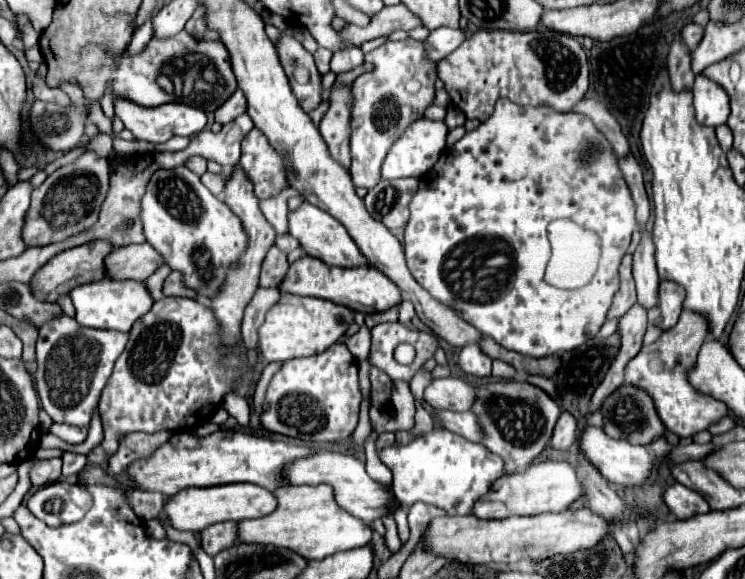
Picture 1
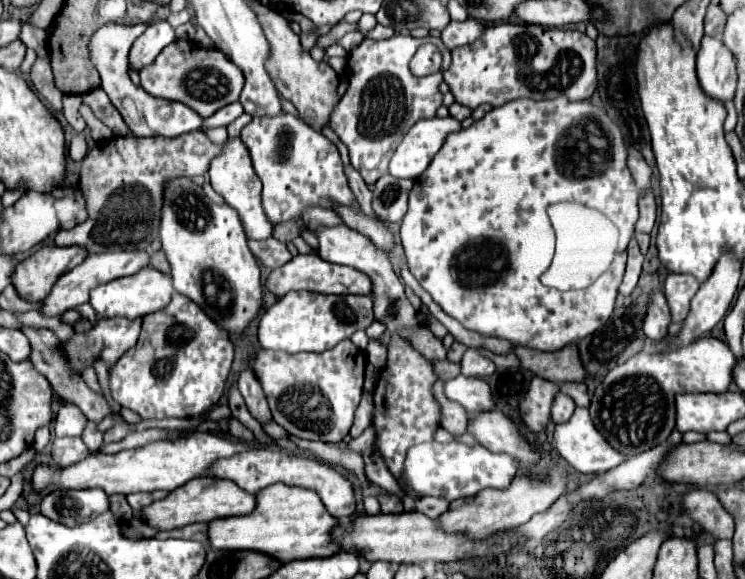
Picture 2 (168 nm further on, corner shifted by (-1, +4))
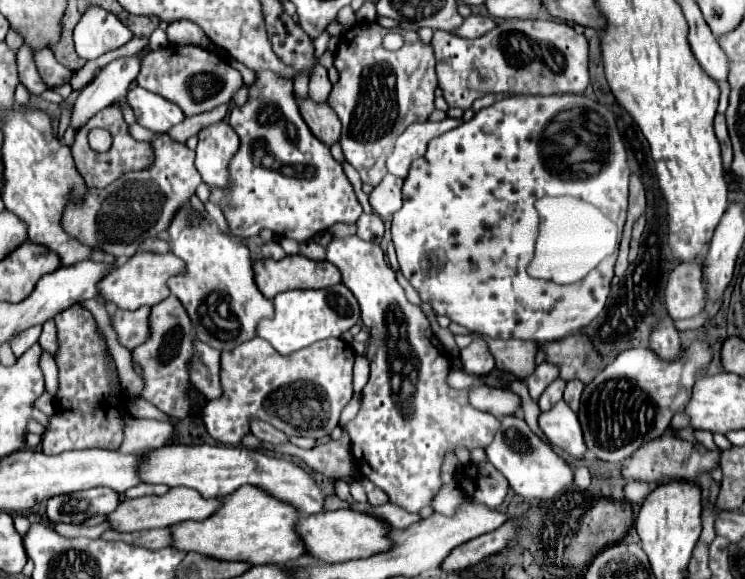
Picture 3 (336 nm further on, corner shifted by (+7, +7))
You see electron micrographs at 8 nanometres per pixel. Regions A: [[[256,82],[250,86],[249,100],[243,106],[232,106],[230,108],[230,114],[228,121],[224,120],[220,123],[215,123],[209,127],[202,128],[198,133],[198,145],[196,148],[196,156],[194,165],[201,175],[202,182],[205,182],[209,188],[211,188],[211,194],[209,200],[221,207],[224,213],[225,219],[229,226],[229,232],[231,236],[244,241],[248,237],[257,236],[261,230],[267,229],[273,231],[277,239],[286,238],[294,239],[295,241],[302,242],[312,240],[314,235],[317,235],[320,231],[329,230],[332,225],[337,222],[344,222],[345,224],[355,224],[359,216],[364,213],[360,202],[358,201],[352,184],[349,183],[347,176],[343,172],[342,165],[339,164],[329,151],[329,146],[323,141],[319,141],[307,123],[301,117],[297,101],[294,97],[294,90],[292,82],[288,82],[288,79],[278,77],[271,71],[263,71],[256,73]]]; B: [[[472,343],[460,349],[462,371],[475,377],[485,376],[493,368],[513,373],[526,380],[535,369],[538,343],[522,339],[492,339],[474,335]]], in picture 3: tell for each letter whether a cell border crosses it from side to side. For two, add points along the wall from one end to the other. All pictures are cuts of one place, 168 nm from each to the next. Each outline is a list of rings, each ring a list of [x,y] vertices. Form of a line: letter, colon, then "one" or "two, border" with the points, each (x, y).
A: two, border (228, 121), (239, 139), (238, 149), (228, 163), (229, 187), (211, 188)
B: two, border (474, 336), (480, 337), (486, 342), (486, 347), (496, 367)

